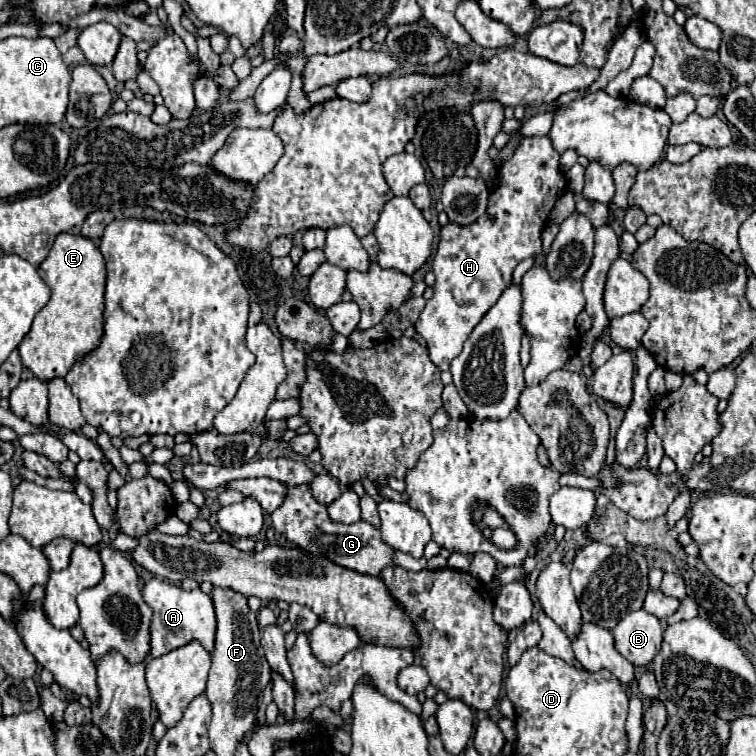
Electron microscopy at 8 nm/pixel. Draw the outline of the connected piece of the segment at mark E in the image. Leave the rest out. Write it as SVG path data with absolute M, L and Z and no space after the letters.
M61 232L49 256L39 264L39 276L51 288L51 300L37 312L31 330L19 344L23 364L33 370L39 380L65 376L73 362L91 352L103 336L103 294L105 294L105 262L91 238Z

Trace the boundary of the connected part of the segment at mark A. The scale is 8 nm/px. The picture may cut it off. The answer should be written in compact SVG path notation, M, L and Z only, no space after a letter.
M151 578L143 584L141 588L145 602L153 608L153 618L151 618L151 650L149 656L157 658L163 656L165 652L171 652L191 640L199 640L203 644L203 648L207 648L209 652L213 650L215 644L215 608L213 608L213 600L209 594L197 590L183 590L177 584L171 584L167 580L161 578Z

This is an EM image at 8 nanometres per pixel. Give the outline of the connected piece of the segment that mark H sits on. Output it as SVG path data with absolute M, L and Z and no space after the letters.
M547 136L523 138L521 146L515 150L515 156L511 156L511 160L507 160L507 164L499 168L499 186L489 196L489 206L485 216L487 220L477 220L477 224L471 224L469 228L447 224L441 230L439 248L433 260L433 272L435 272L433 296L427 300L423 312L419 314L419 320L415 322L415 330L427 342L431 362L439 370L449 370L451 360L459 356L463 340L467 340L471 328L479 324L479 320L487 314L487 310L499 300L503 290L509 288L513 268L525 258L539 258L543 254L541 230L545 228L545 222L555 202L565 194L565 188L567 180L559 168L559 152L553 148L551 140Z

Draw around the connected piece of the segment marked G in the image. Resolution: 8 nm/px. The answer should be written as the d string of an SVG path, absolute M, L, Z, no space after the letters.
M285 484L285 488L287 488L285 500L271 514L271 518L273 518L273 528L277 532L281 532L291 546L301 548L315 556L323 556L343 568L349 568L349 570L355 570L361 574L369 574L369 576L379 576L379 572L387 564L393 564L393 560L391 560L393 548L381 540L381 532L377 528L373 528L371 524L367 524L363 520L355 522L355 524L333 522L327 514L327 506L319 504L311 496L309 484L301 484L301 486Z

